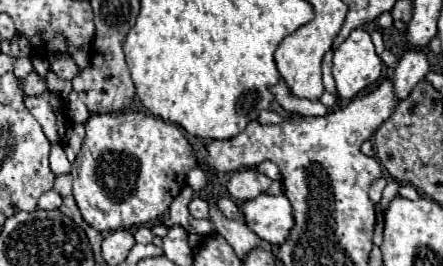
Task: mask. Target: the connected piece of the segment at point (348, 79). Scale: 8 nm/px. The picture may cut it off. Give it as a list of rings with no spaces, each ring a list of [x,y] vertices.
[[[353,29],[335,49],[333,79],[341,99],[353,99],[359,91],[375,83],[381,75],[381,59],[375,55],[371,37],[365,29]]]

